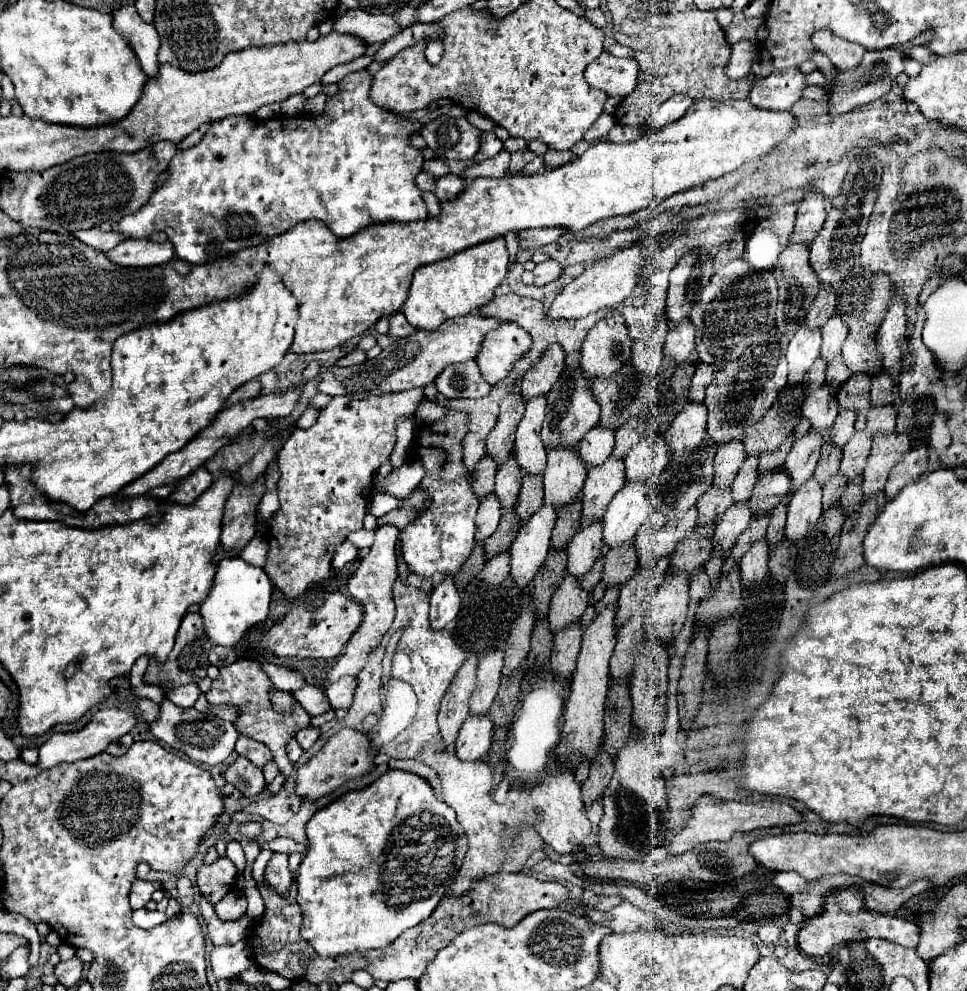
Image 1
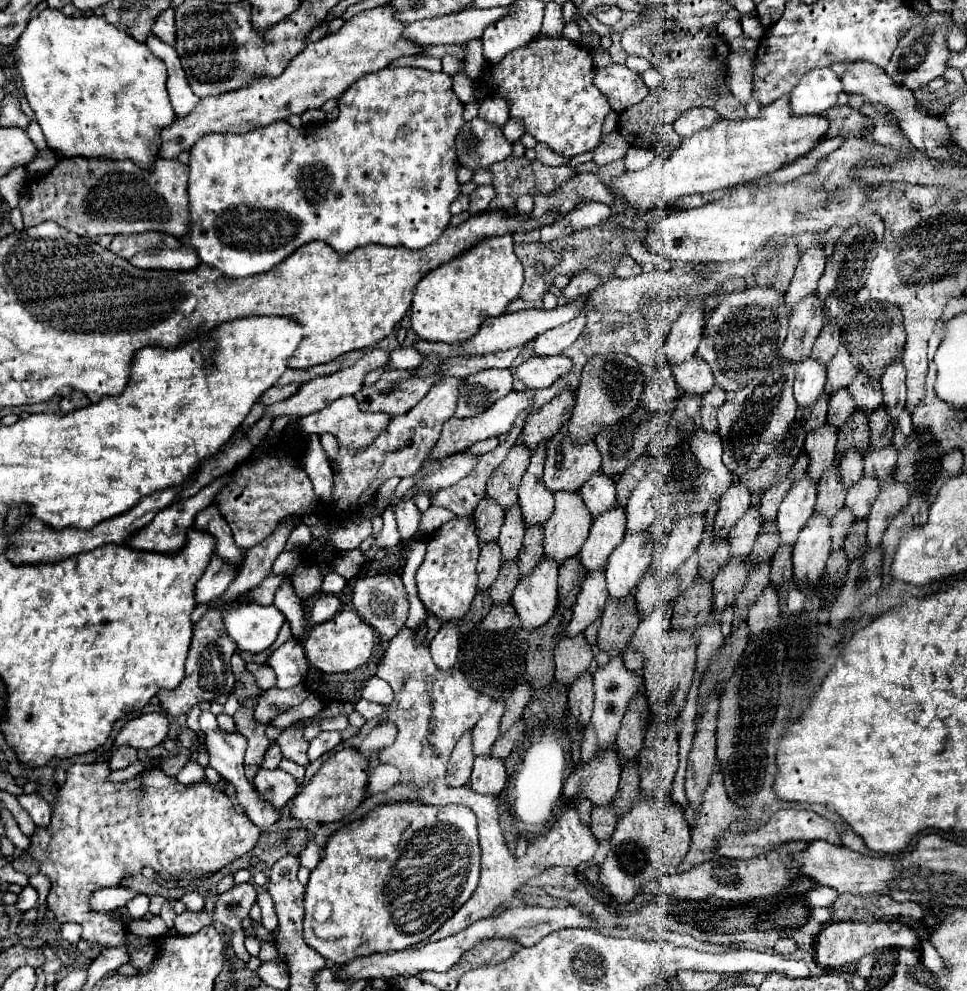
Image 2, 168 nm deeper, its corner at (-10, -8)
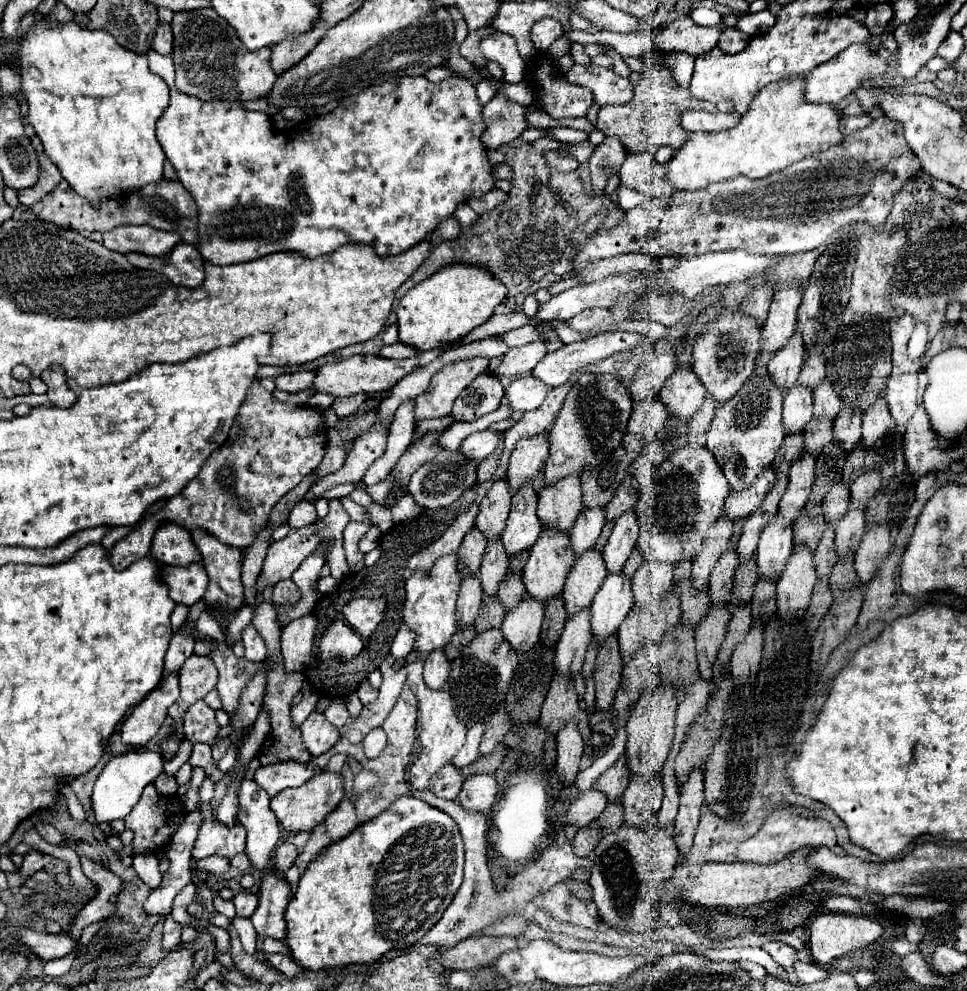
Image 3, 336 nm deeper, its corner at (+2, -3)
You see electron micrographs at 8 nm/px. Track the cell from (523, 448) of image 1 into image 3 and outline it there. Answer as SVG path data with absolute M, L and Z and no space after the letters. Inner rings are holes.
M525 484L521 492L511 496L511 512L507 518L501 542L509 556L529 550L541 532L541 522L537 520L537 494L531 484Z

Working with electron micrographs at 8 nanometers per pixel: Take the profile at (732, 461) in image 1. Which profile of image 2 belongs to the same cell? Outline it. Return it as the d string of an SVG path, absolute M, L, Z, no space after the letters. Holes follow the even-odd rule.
M735 481L721 497L719 501L719 511L715 515L715 523L713 523L713 533L717 537L717 541L727 539L729 529L741 519L741 515L749 509L751 505L751 493L749 489L745 489L745 485L741 485L739 481Z

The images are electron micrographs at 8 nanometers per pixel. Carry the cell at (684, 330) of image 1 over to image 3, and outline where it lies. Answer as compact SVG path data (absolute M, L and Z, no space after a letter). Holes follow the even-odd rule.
M685 366L677 368L669 380L665 380L665 388L659 396L671 414L681 416L683 420L691 420L691 416L703 404L705 386L701 384L699 376L689 366Z

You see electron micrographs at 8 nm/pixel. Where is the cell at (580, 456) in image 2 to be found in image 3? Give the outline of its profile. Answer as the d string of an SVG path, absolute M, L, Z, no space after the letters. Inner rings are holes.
M565 476L557 480L557 484L545 484L537 492L537 498L539 520L543 524L551 524L563 532L569 532L577 514L583 508L579 476Z

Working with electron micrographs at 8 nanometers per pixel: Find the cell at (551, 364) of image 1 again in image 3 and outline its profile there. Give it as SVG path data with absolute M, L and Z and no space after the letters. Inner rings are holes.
M547 432L545 436L533 436L521 440L521 444L517 444L517 448L513 448L511 452L509 470L507 470L511 492L517 492L523 482L537 478L545 468L547 456L549 456Z

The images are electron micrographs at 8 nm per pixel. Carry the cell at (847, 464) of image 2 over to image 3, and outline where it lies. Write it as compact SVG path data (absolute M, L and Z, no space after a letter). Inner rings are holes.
M837 482L829 488L825 500L823 500L823 514L825 520L835 524L835 520L845 512L849 502L849 486L845 482Z

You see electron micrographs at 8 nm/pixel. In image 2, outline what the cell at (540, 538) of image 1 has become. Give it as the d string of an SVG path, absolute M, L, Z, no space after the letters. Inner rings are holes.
M541 559L537 569L517 583L511 603L525 631L549 623L557 607L557 565Z

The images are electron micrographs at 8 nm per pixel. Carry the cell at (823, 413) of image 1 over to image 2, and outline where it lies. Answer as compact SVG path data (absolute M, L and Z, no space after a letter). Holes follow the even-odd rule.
M823 425L815 433L809 433L805 439L805 453L809 455L809 479L819 483L833 463L835 457L835 443L837 443L837 429L833 425Z

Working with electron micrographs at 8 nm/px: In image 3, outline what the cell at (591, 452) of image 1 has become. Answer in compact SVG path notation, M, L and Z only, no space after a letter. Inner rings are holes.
M601 506L581 510L581 516L577 516L577 524L573 524L573 532L569 534L575 556L579 556L597 542L603 524L605 524L605 510Z

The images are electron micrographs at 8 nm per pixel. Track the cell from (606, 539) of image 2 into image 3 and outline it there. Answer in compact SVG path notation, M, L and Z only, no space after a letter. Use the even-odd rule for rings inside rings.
M595 546L583 552L581 556L577 556L573 568L569 570L563 592L567 614L575 614L581 608L591 606L593 596L601 586L605 574L607 568L605 568L603 552L599 552Z

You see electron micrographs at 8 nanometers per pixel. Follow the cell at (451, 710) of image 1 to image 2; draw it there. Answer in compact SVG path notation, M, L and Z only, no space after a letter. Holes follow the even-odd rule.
M465 733L461 741L455 745L453 755L449 759L447 769L447 785L449 787L463 787L469 783L471 771L473 771L473 753L471 753L471 735Z

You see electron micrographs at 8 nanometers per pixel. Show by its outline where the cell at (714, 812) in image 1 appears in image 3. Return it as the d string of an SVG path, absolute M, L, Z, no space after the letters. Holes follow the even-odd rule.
M777 808L767 816L767 820L763 822L761 830L755 836L751 836L749 840L745 840L743 844L737 846L737 858L741 862L769 864L769 862L777 862L777 860L785 858L787 854L791 854L791 852L795 852L797 848L803 848L803 846L811 846L811 848L827 846L831 852L843 854L843 848L837 844L835 832L833 832L833 828L827 820L803 818L803 816L797 816L797 814L789 812L787 808Z

